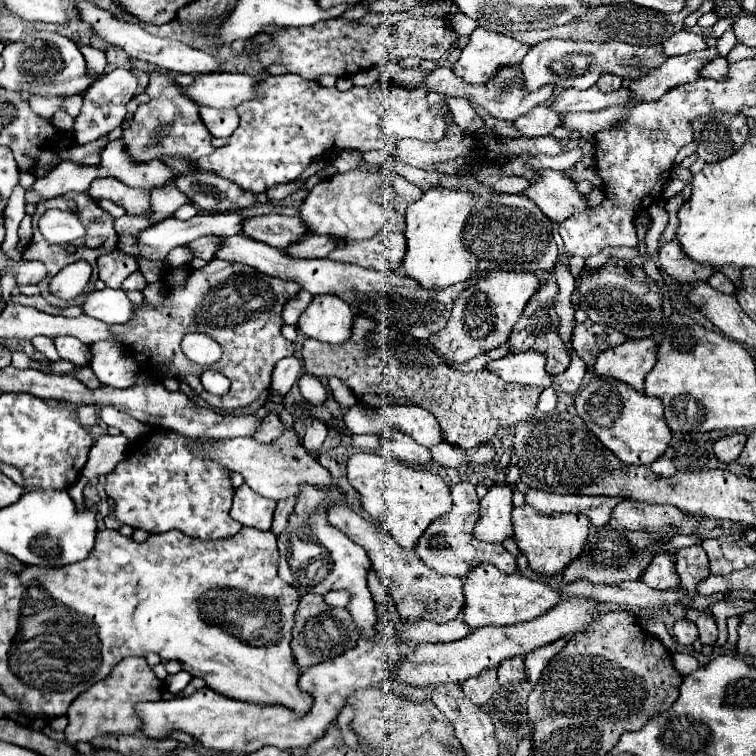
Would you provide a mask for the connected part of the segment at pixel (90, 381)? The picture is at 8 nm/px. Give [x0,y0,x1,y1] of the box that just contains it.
[72,366,102,388]

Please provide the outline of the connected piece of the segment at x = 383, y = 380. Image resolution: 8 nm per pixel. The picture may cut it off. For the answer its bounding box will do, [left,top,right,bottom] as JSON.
[302,316,542,450]

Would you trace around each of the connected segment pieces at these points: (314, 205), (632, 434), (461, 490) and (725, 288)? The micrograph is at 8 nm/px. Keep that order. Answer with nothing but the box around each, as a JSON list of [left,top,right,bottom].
[[300,170,404,238],[574,376,672,464],[416,482,516,578],[708,272,734,294]]

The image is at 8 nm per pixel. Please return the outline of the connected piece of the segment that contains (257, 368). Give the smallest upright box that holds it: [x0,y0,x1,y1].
[112,258,300,410]

